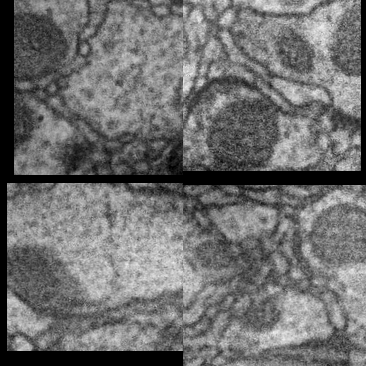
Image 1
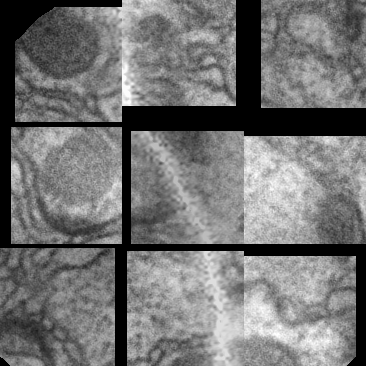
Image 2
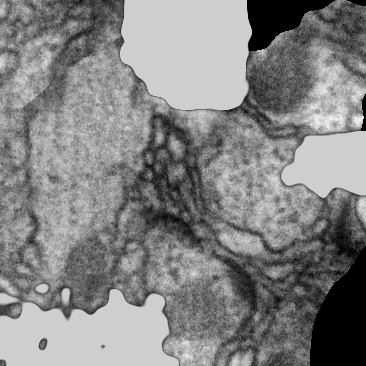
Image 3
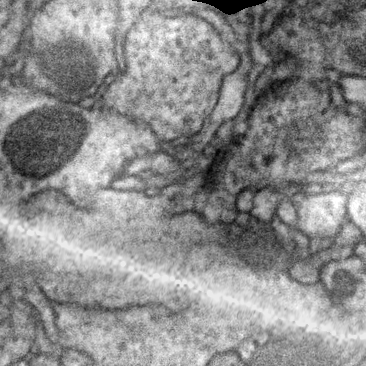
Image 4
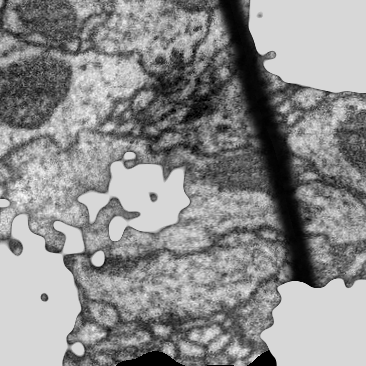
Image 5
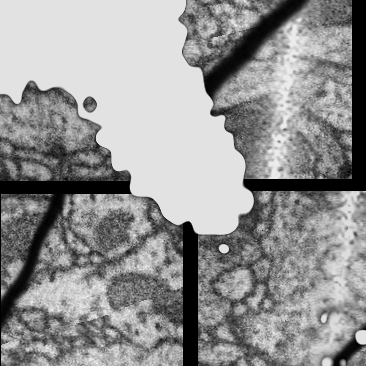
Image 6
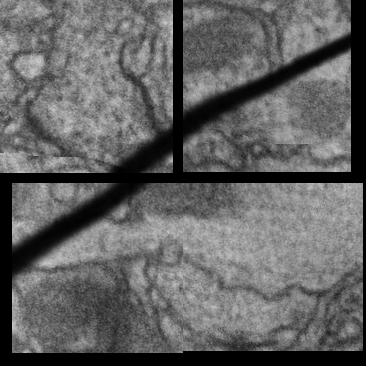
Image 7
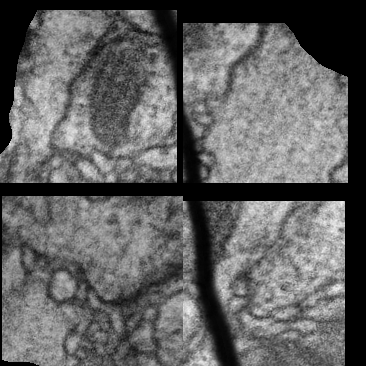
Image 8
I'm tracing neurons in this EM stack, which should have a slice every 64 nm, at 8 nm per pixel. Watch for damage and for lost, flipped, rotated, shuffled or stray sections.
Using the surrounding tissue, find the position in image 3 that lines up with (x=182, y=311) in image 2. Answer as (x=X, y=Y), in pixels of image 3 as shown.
(x=234, y=140)

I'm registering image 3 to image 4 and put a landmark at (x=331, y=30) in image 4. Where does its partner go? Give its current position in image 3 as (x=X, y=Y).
(x=300, y=345)

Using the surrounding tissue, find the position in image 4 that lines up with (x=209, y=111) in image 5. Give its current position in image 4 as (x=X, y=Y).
(x=212, y=182)

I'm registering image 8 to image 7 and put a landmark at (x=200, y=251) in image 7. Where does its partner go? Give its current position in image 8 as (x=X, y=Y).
(x=263, y=244)

